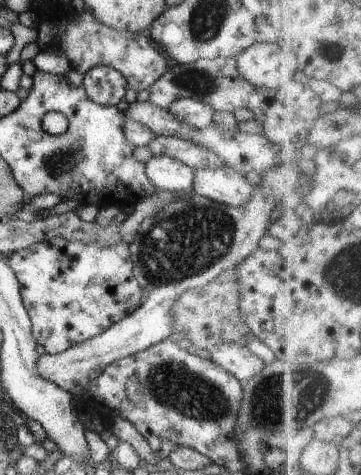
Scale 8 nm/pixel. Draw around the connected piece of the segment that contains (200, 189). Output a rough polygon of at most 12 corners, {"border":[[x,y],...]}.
{"border":[[233,167],[194,169],[191,191],[240,207],[254,186]]}

